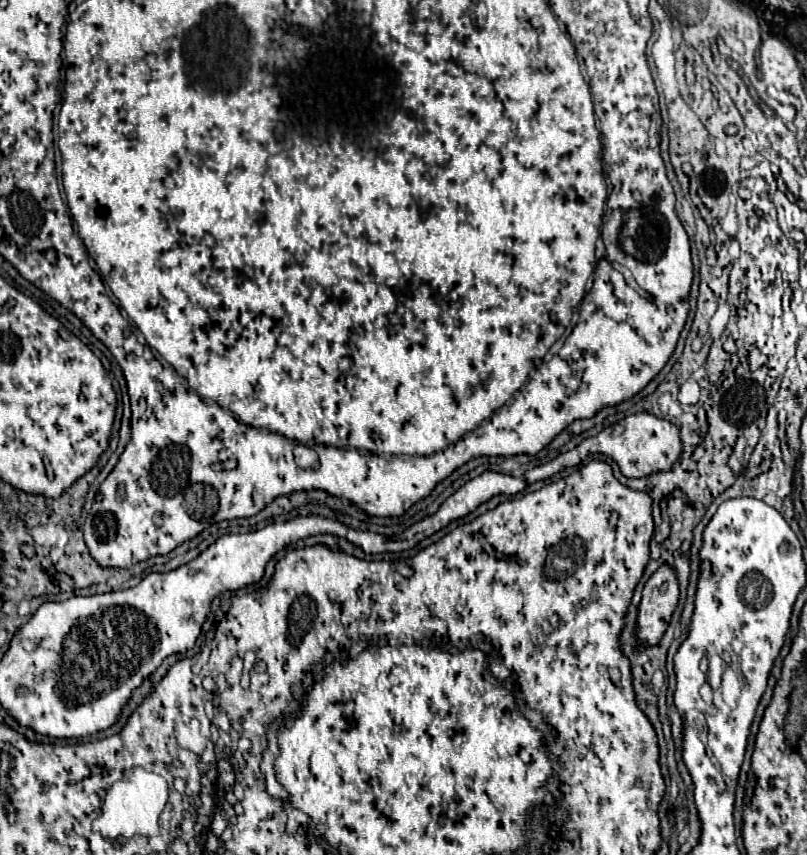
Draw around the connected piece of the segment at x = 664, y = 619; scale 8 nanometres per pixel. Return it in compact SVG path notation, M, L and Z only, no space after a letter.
M661 565L643 587L637 609L637 639L641 647L653 647L661 641L671 615L677 607L679 583L669 565Z

